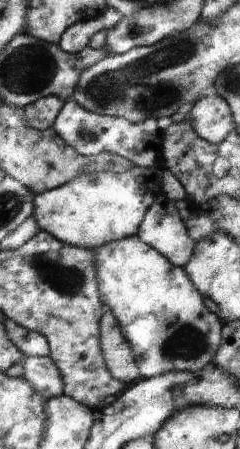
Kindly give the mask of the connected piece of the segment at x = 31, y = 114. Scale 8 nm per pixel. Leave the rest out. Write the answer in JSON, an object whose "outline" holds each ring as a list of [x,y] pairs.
{"outline":[[[45,96],[38,99],[36,103],[24,108],[26,124],[39,131],[49,129],[56,122],[65,104],[66,101],[59,96]]]}

